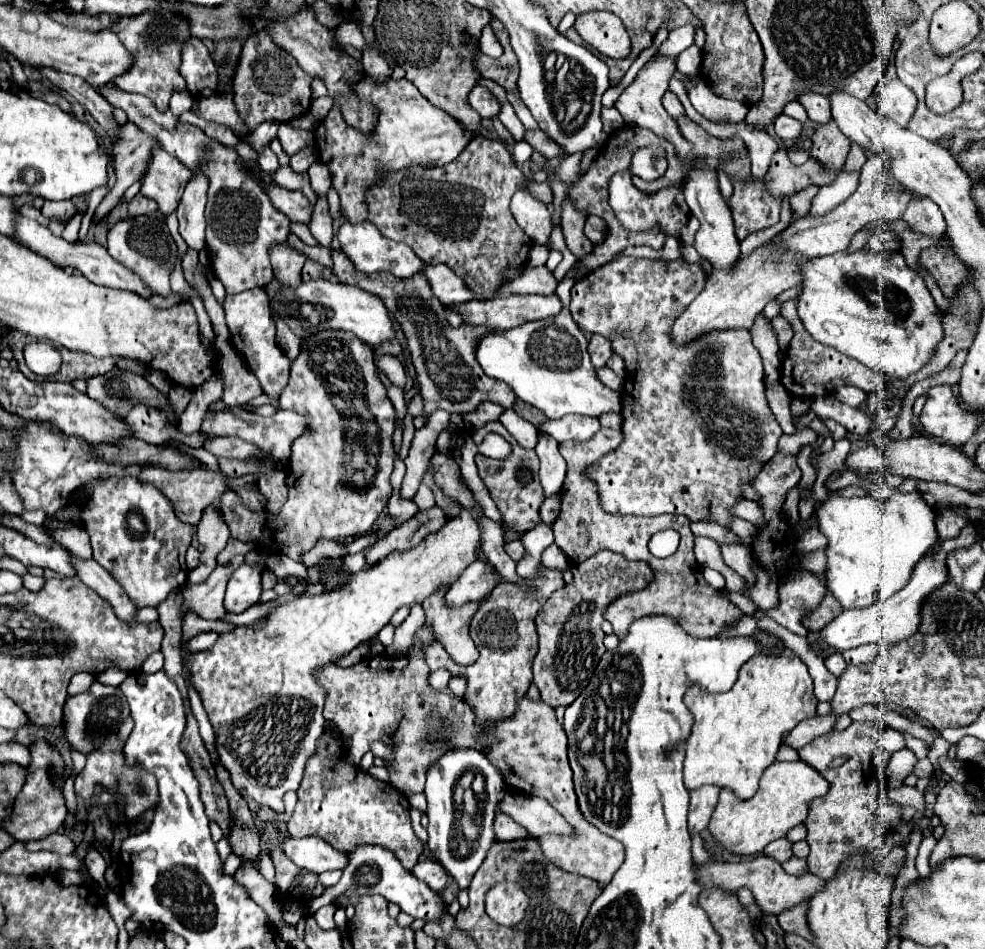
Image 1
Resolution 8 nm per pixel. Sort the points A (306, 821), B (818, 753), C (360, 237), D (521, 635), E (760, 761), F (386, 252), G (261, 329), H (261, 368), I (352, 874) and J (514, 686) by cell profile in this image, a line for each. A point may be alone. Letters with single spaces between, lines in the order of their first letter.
A
B
C F
D J
E
G H
I

